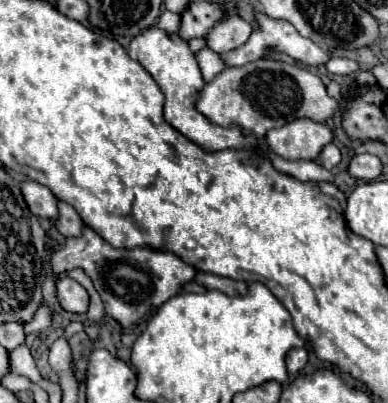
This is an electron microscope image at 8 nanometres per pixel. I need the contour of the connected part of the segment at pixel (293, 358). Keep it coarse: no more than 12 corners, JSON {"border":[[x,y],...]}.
{"border":[[291,349],[287,355],[289,375],[307,363],[307,349]]}

